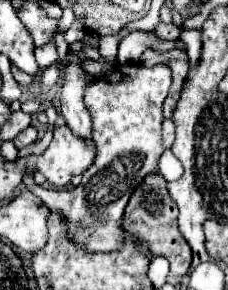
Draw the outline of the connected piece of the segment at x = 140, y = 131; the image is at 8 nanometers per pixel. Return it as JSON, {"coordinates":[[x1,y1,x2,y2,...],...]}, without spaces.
{"coordinates":[[118,64,118,68,114,68,110,74,92,80,92,84,86,88,84,102,92,114,92,136,98,146,98,156,84,172,80,186,48,190,36,184,32,173,23,179,26,188,30,188,50,210,62,212,68,222,70,236,92,252,122,248,122,214,134,186,158,170,158,158,164,152,162,104,168,96,170,76,172,72,166,64,158,64,154,68,144,68,140,64]]}

